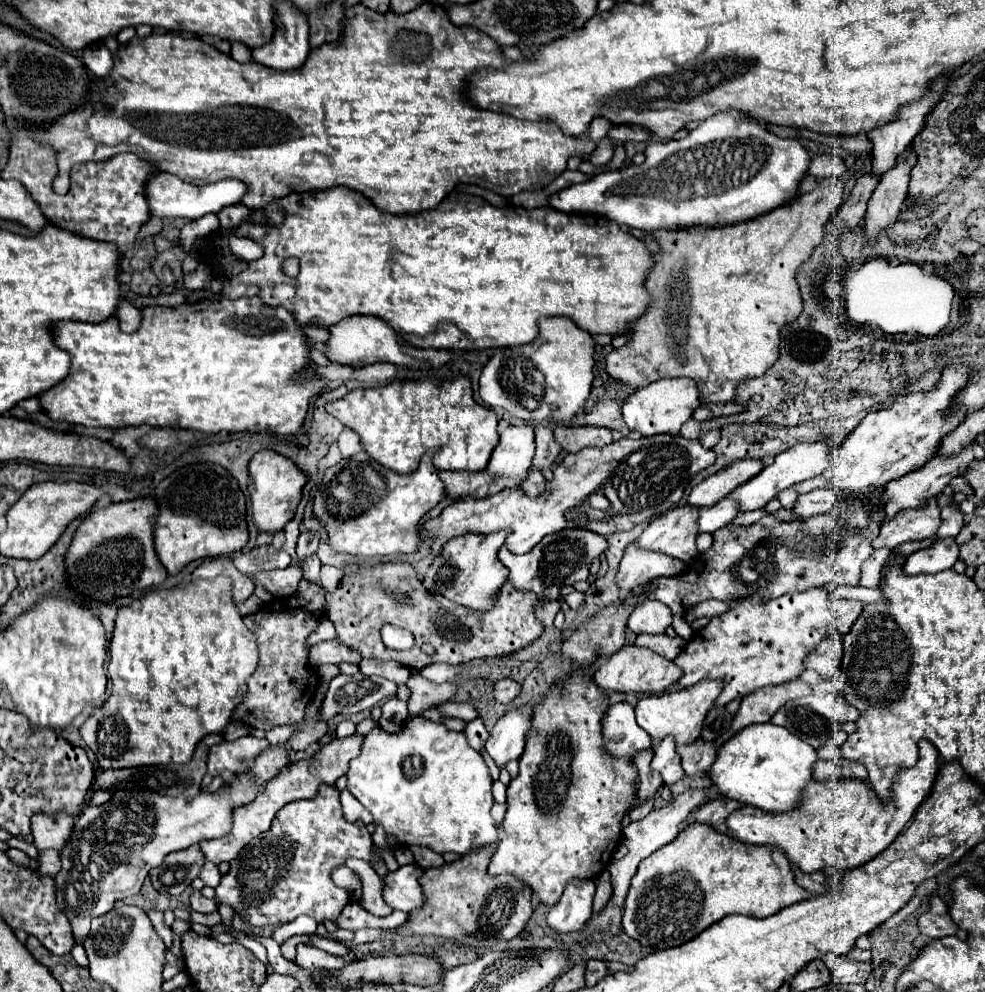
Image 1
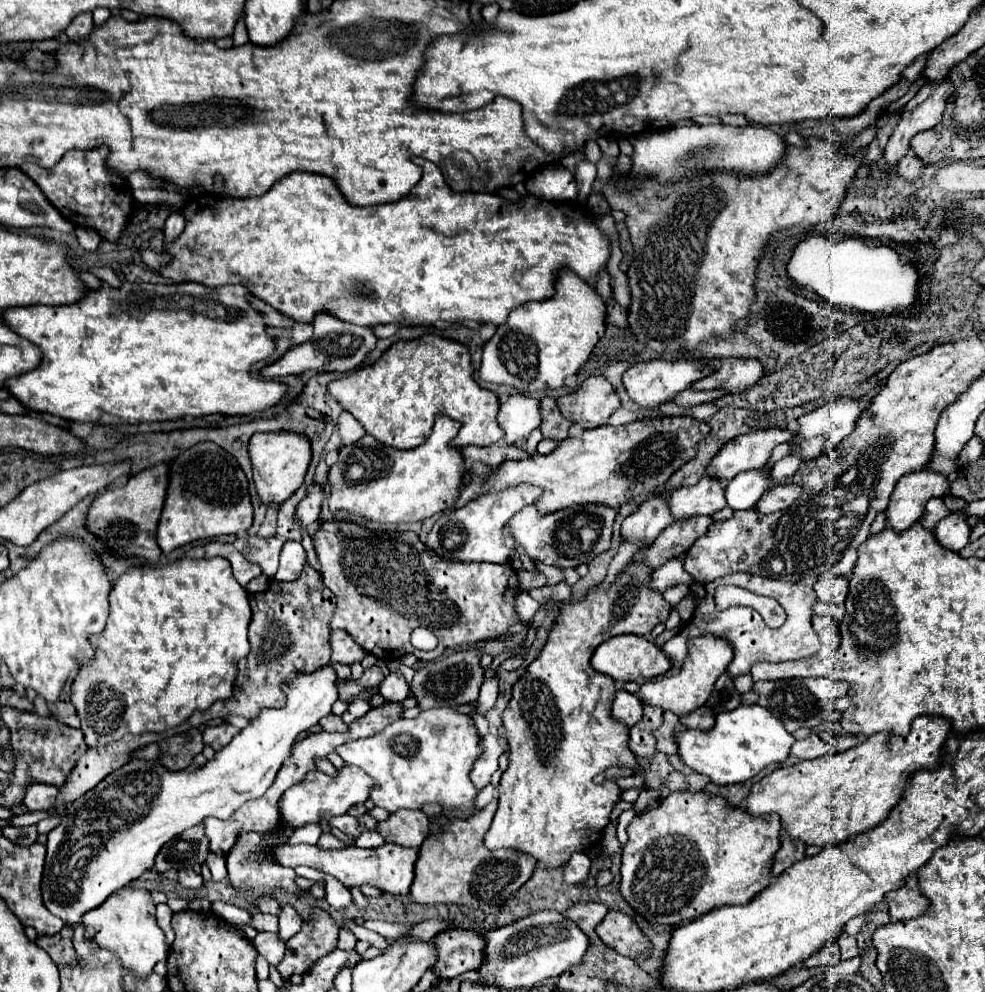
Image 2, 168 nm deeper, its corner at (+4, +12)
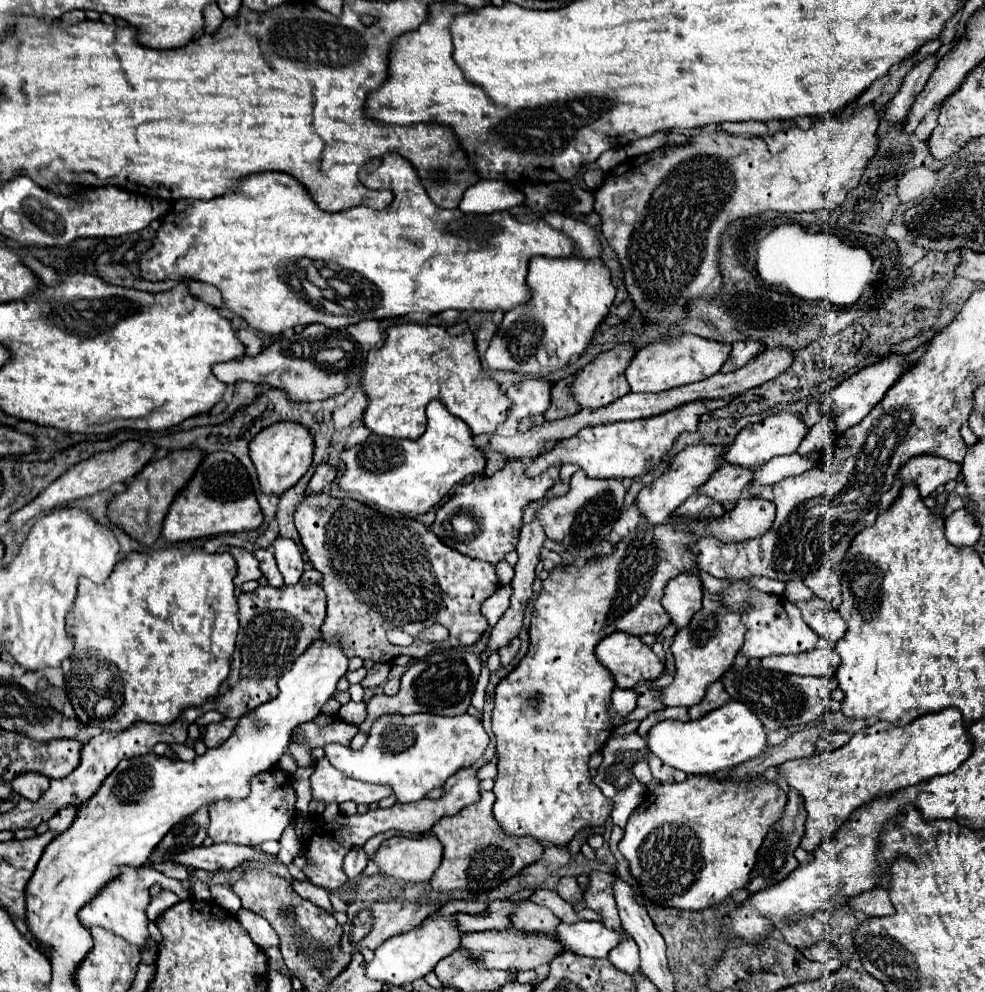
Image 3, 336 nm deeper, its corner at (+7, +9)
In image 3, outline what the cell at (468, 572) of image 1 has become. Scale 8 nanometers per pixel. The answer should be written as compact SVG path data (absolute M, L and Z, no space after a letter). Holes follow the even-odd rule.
M504 466L492 476L474 476L472 482L462 484L456 490L456 494L438 508L436 520L430 526L430 530L440 538L442 544L458 550L460 554L490 564L498 564L516 546L526 504L544 498L556 480L558 480L558 468L552 468L538 478L526 478L522 468L508 468L508 466ZM458 516L460 520L468 520L470 526L468 532L456 528L454 520Z

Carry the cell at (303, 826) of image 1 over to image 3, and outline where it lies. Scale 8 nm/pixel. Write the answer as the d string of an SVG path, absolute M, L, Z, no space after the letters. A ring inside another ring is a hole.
M328 758L318 760L316 772L310 776L310 784L312 784L312 798L324 804L332 802L342 804L348 800L354 800L356 804L372 804L392 794L390 786L368 784L344 776L328 762Z

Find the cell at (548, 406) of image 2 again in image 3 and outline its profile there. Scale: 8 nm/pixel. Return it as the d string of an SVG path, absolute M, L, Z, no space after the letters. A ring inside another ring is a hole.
M560 380L558 384L554 384L550 396L552 396L552 404L550 404L550 408L546 410L544 420L552 422L552 420L568 418L568 416L572 416L572 414L578 412L578 404L574 402L566 380Z

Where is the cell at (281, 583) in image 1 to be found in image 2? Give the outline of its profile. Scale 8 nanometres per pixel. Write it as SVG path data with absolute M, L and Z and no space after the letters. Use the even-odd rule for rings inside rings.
M285 541L281 549L281 567L275 575L277 581L295 581L305 565L305 549L297 541Z

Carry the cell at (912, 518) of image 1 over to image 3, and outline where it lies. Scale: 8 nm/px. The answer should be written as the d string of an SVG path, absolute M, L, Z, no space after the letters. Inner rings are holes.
M934 456L910 458L898 472L902 486L916 484L922 498L930 496L938 486L944 486L946 482L958 478L958 474L960 474L960 464Z

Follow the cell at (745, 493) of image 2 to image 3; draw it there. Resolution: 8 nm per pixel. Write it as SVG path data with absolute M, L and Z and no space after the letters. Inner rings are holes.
M788 454L788 456L772 458L754 470L752 484L760 484L760 486L776 484L788 476L802 474L802 472L810 470L812 466L814 466L814 462L808 460L806 456L800 456L800 454Z

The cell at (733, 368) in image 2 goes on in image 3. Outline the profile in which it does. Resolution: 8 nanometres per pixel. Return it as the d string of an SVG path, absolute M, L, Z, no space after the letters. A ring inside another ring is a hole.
M744 340L744 342L734 342L732 352L728 356L728 360L724 362L720 372L734 372L742 366L746 366L752 358L756 358L756 354L760 354L764 350L764 346L760 342L754 340Z

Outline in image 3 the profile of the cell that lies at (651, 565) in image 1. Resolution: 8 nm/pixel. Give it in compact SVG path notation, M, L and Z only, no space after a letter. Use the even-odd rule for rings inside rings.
M688 446L686 450L676 454L670 470L666 474L662 474L650 486L642 488L636 498L636 508L638 508L640 516L644 518L644 522L648 522L650 526L666 522L670 518L670 514L676 510L676 506L680 506L686 498L690 498L692 492L700 484L704 484L706 478L710 478L710 474L716 470L716 462L720 458L722 458L720 446Z

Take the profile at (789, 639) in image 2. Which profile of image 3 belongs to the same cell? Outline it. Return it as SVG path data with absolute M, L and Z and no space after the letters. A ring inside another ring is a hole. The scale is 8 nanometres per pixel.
M746 580L732 582L728 588L718 592L718 596L724 600L722 604L728 604L728 610L736 610L742 618L742 624L746 630L746 640L740 650L742 656L750 658L766 658L766 656L780 656L780 654L802 654L816 646L816 632L806 626L806 622L800 616L800 610L788 602L784 596L766 594L754 586L750 586Z

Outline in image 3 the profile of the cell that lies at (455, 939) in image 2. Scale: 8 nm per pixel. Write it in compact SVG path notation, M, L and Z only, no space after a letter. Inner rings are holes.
M492 930L492 932L470 932L460 936L460 948L470 954L480 966L488 970L536 970L542 964L548 964L562 948L544 934L520 932L520 930Z

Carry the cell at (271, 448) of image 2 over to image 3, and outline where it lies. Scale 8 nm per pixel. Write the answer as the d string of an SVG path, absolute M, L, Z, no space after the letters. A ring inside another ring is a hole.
M278 422L278 424L264 428L250 442L250 458L252 458L256 472L258 472L260 490L264 494L282 496L310 468L312 452L314 452L314 442L312 442L310 432L304 426L300 426L296 422Z

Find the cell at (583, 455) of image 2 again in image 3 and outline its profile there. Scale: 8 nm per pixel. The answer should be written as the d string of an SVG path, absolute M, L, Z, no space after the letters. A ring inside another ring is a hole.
M696 400L680 406L678 410L670 410L668 414L658 414L654 418L632 420L632 422L614 422L608 426L588 426L580 430L574 438L558 442L552 450L540 454L532 460L524 474L528 478L536 478L544 474L552 466L562 466L566 462L578 464L590 478L618 478L618 480L636 480L652 470L656 470L668 450L674 446L676 438L682 432L696 432L698 420L704 412L712 412L716 408L726 406L730 400ZM582 438L582 440L580 440Z

